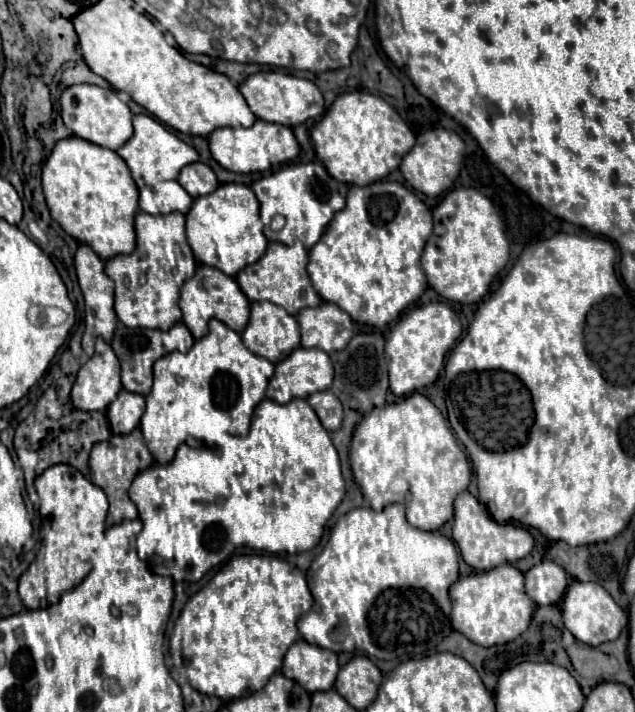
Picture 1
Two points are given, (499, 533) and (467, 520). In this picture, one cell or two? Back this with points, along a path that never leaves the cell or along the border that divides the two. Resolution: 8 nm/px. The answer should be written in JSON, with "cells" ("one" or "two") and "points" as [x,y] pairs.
{"cells":"one","points":[[476,517]]}

